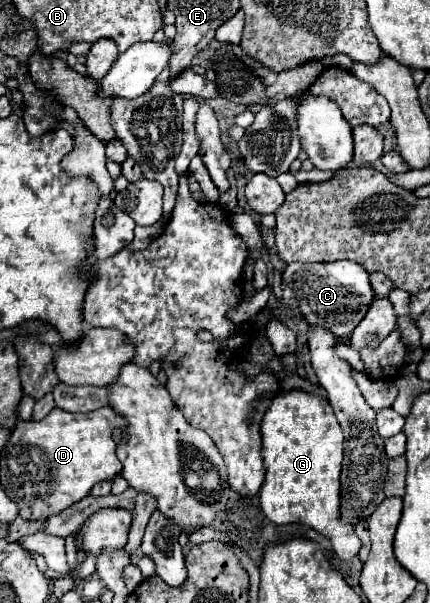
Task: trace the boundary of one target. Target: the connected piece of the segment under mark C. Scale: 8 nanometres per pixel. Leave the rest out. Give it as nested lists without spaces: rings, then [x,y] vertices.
[[[329,261],[329,263],[273,263],[283,273],[285,285],[295,293],[301,315],[309,325],[321,325],[345,339],[361,323],[367,309],[371,307],[375,293],[369,281],[369,273],[351,261]]]

